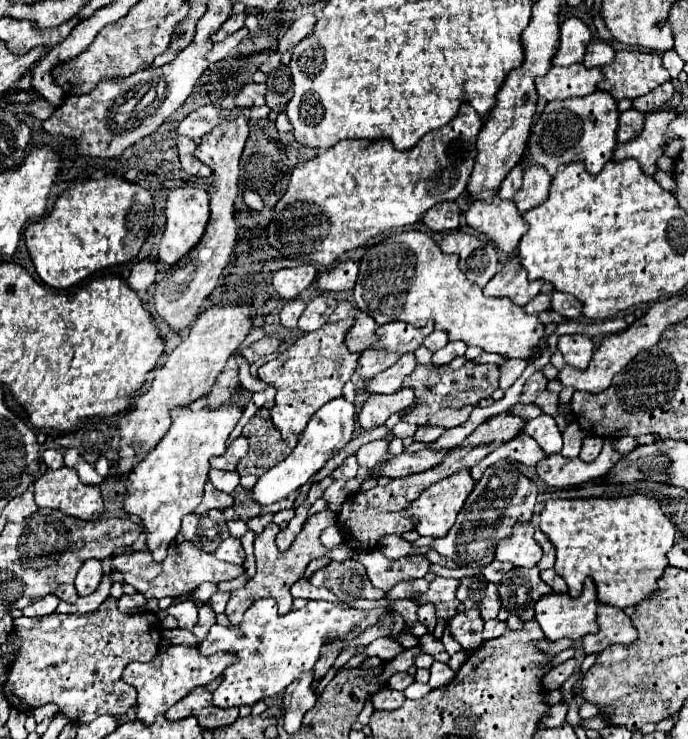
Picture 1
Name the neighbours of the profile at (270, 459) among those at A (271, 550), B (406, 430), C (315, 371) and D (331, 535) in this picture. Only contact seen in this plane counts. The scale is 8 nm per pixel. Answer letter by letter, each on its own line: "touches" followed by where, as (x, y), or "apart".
A: apart
B: apart
C: touches (278, 429)
D: apart

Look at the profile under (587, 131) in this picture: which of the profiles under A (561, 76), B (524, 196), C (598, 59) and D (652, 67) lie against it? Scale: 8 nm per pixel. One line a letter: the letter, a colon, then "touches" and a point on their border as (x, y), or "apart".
A: touches (572, 97)
B: touches (540, 165)
C: apart
D: touches (607, 94)

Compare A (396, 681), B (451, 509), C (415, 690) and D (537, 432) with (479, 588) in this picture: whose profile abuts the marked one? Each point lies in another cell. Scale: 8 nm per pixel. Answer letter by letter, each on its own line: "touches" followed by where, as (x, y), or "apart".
A: apart
B: apart
C: apart
D: apart

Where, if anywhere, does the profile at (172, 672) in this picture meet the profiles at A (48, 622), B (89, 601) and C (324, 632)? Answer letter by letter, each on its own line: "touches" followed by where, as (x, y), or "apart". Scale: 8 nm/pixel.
A: touches (130, 683)
B: apart
C: touches (219, 651)

